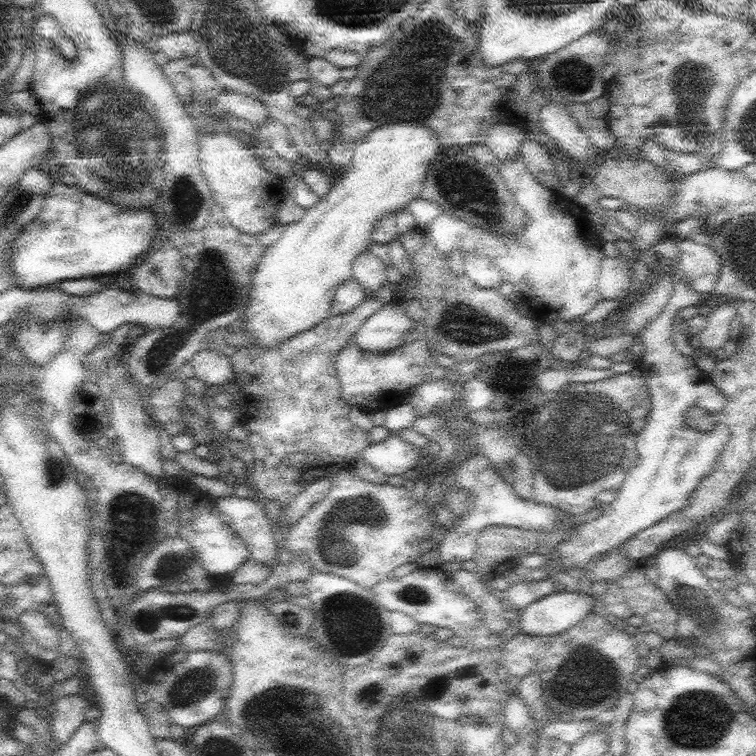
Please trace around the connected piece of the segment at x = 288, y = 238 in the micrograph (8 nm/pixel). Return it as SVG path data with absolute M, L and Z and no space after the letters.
M417 122L385 124L381 128L375 128L371 134L367 134L365 142L355 148L349 168L337 174L331 190L323 198L319 198L311 208L307 208L299 222L291 222L281 228L283 232L279 240L263 252L257 264L257 270L251 280L253 288L249 306L243 314L243 318L247 320L243 328L251 332L261 346L267 346L267 350L271 350L277 344L291 340L297 334L303 334L305 330L311 330L313 326L319 326L319 322L331 318L329 312L335 292L343 282L353 278L355 260L361 254L369 252L377 222L405 210L415 198L421 196L423 178L429 162L439 154L437 148L437 136Z

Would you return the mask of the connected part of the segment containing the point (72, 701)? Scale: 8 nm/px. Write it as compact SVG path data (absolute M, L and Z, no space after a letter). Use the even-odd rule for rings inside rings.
M79 694L59 698L53 706L53 722L49 726L53 742L57 740L65 746L77 728L81 728L85 722L85 714L91 706L95 706L95 700L83 700Z

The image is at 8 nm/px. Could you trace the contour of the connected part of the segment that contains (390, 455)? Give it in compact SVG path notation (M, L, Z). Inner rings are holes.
M389 436L379 444L367 446L357 464L367 464L385 476L399 476L407 470L417 468L417 460L423 456L423 450L399 440L397 436Z

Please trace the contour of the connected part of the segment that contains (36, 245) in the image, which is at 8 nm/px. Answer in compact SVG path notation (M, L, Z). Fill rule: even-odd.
M55 184L41 206L41 212L35 220L31 220L27 226L21 226L17 230L13 242L9 244L9 258L7 266L11 270L11 276L15 278L15 286L47 286L61 280L73 280L73 278L91 278L97 274L111 274L119 272L127 266L135 266L151 248L151 238L155 236L153 228L153 214L151 210L125 210L123 206L111 204L99 196L85 194L77 186L65 186Z

